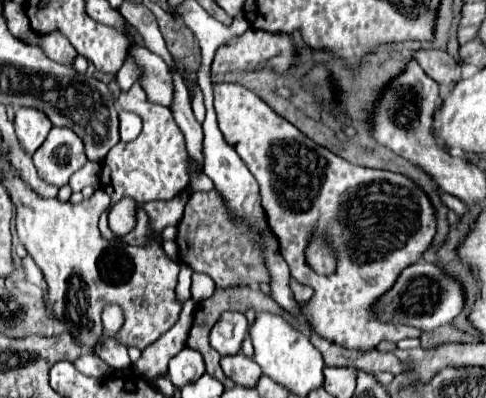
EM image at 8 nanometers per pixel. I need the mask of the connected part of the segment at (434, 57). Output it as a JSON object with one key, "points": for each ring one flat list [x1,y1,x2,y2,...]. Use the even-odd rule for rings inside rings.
{"points":[[419,49,413,53,413,59,421,65,421,69,435,79,437,83,455,83,461,75,461,65,443,49]]}

